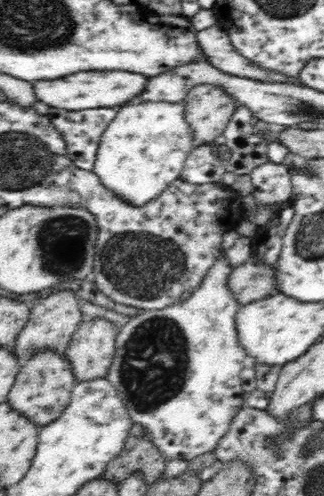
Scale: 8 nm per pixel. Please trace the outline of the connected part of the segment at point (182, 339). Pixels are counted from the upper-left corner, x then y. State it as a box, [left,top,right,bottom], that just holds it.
[106,256,249,468]

